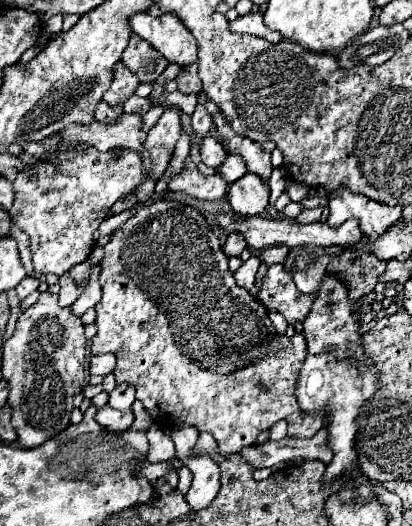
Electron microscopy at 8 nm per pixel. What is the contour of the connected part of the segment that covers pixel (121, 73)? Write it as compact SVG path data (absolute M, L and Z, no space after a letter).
M116 62L112 86L104 92L102 100L106 104L110 104L110 106L118 106L118 104L126 102L134 94L134 90L136 90L138 84L140 84L138 78L126 68L126 64L124 62Z

